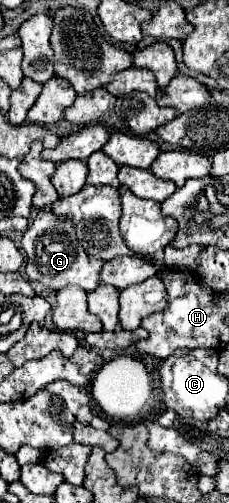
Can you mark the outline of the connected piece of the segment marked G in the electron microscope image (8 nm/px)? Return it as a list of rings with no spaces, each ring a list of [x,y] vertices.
[[[39,211],[35,221],[25,229],[21,247],[27,255],[27,265],[25,273],[31,281],[39,281],[49,289],[63,289],[65,285],[77,285],[81,289],[95,291],[99,285],[99,273],[103,267],[101,259],[87,257],[85,249],[81,249],[77,237],[75,237],[75,227],[69,221],[69,217],[57,217],[51,211]]]

